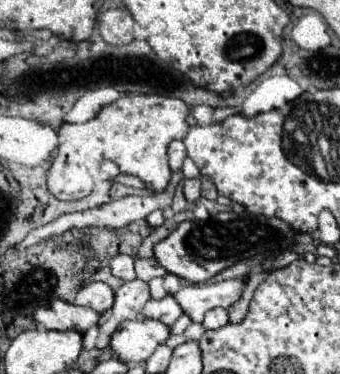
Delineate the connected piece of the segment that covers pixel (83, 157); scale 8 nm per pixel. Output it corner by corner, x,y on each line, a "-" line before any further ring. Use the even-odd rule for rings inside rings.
129,94
107,106
83,124
63,124
59,128
59,148
53,166
47,172
47,186
59,200
85,198
91,188
91,172
99,168
103,160
113,160
123,174
133,174
145,182
153,192
163,192
171,178
167,164
167,146
173,140
181,140
187,130
189,108
183,100
161,94

